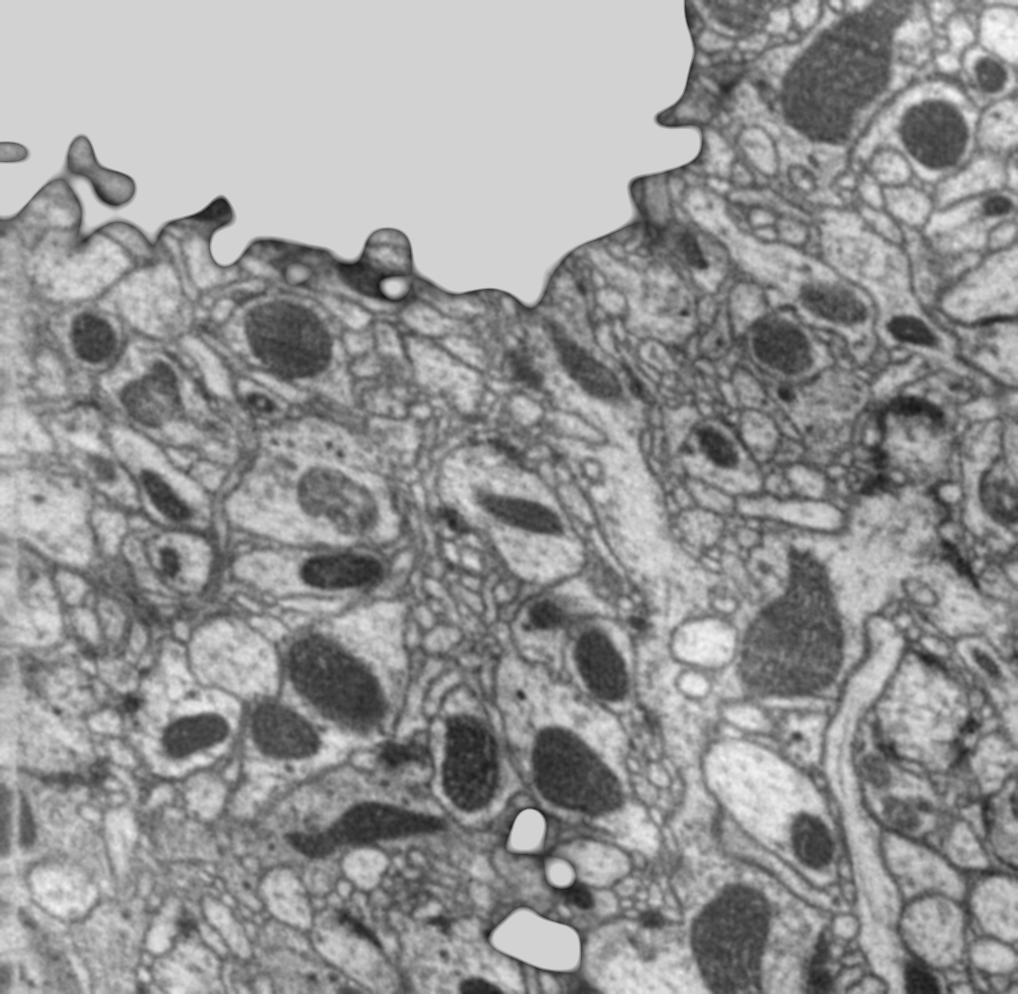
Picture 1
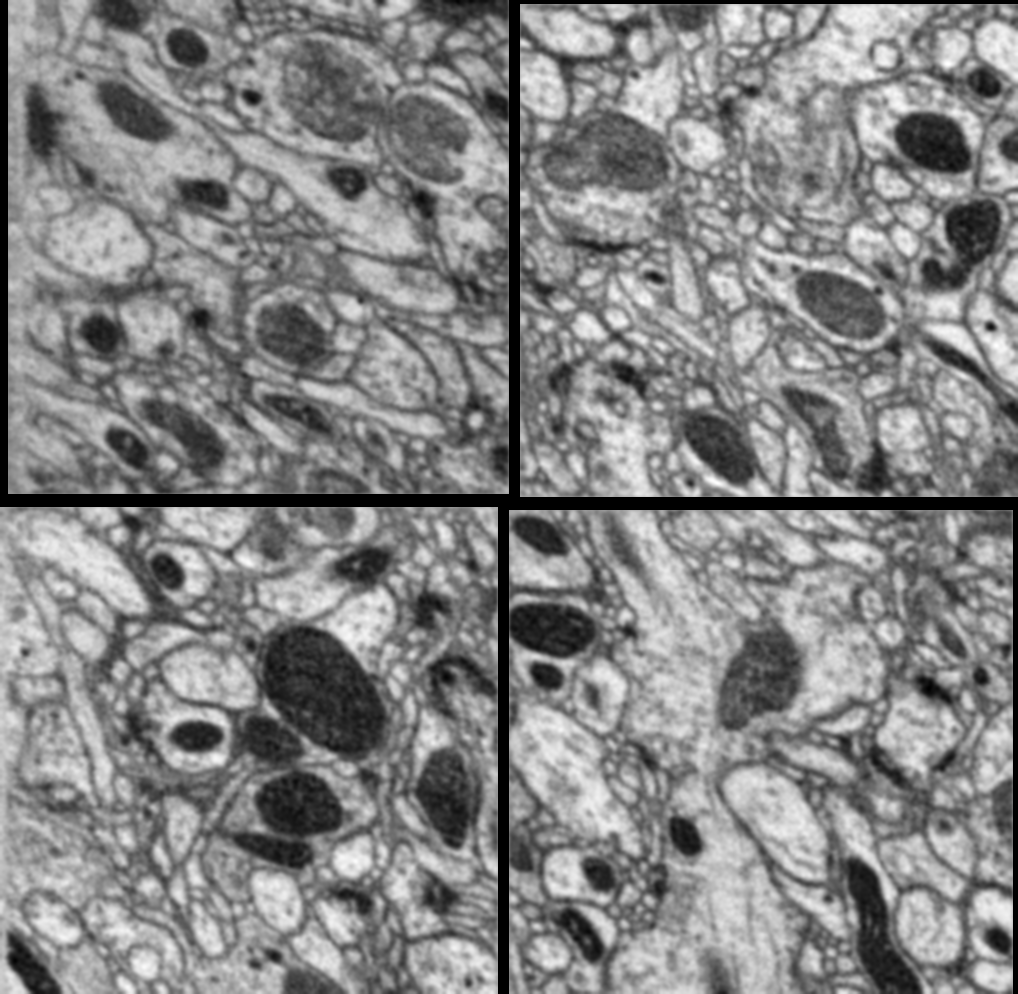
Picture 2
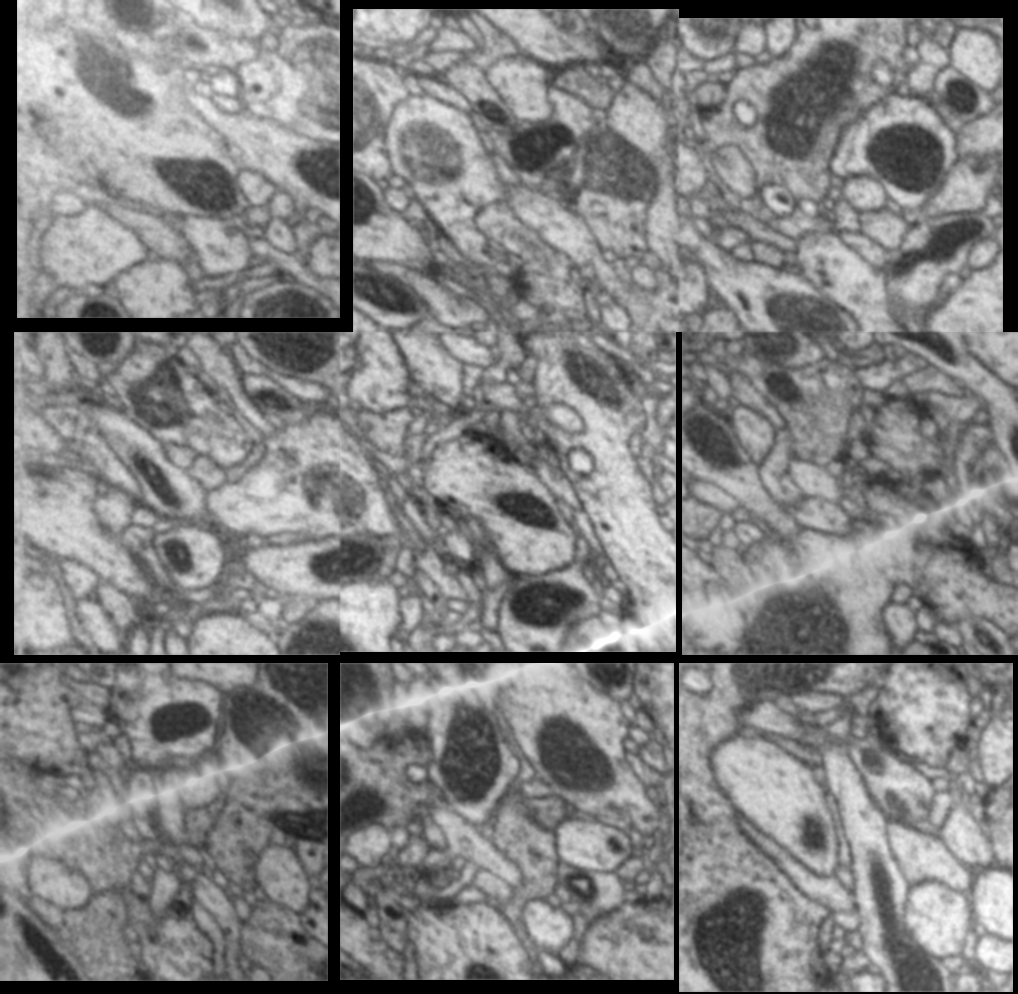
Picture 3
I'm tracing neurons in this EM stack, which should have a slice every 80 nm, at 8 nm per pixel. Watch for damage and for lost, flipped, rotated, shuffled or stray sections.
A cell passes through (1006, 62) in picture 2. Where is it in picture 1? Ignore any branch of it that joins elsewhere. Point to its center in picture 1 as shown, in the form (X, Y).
(1003, 31)

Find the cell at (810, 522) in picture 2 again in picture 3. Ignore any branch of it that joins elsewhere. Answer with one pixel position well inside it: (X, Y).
(777, 469)

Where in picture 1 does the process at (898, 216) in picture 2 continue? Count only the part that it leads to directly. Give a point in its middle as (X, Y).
(907, 204)

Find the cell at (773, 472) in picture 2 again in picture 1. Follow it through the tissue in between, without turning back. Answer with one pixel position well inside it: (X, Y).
(761, 434)

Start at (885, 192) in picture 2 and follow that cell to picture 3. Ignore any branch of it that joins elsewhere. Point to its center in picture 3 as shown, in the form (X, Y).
(865, 193)

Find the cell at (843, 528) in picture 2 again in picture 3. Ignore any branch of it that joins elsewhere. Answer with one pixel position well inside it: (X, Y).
(815, 481)

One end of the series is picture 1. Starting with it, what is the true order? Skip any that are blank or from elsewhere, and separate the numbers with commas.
1, 3, 2

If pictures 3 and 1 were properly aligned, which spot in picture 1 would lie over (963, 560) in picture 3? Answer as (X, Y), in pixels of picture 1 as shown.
(952, 572)

